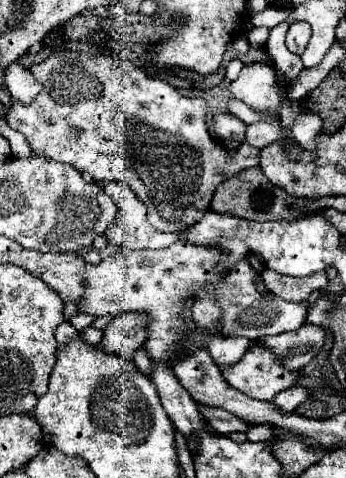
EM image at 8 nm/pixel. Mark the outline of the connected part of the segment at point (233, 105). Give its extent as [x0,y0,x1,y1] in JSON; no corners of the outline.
[228,99,268,123]

